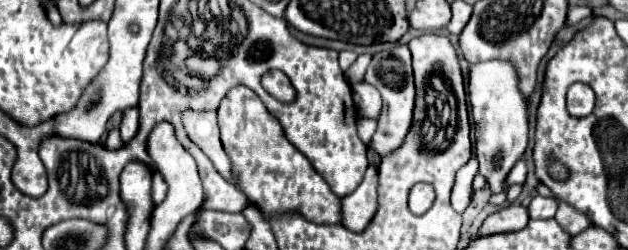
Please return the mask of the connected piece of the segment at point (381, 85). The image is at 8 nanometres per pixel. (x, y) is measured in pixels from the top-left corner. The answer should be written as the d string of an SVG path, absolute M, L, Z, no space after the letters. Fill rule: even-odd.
M397 45L391 51L375 53L371 59L371 65L365 73L365 81L375 85L383 97L383 111L377 119L377 131L371 139L371 149L375 149L379 155L387 155L389 151L397 149L411 125L411 113L413 113L413 99L415 99L415 85L413 85L413 71L411 71L411 53L407 45Z

